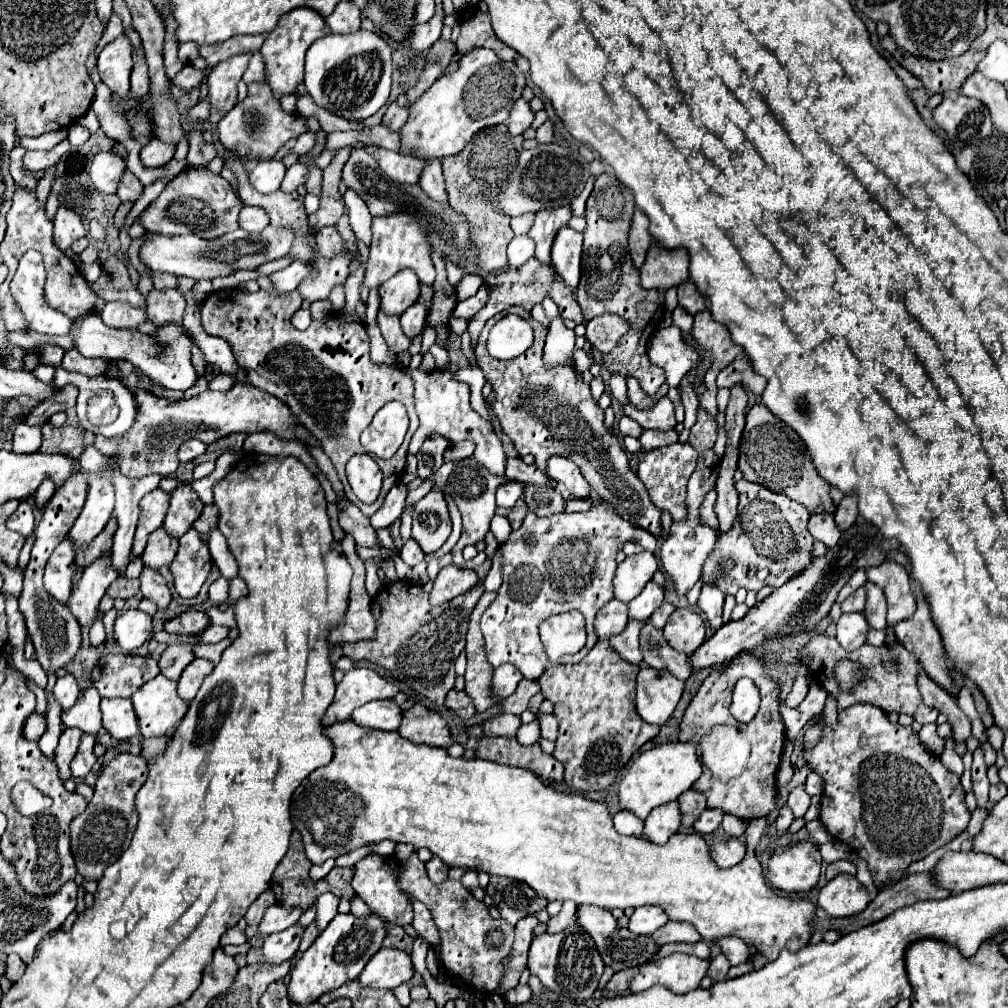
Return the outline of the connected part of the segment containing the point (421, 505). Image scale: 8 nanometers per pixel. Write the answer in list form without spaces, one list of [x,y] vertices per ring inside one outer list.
[[[440,490],[428,492],[422,500],[418,500],[414,508],[412,522],[412,538],[422,546],[426,554],[436,552],[450,536],[452,520],[448,512],[448,502]]]

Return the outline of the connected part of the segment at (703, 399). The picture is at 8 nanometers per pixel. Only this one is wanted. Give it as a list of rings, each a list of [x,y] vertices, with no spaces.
[[[704,310],[700,314],[694,316],[694,328],[692,328],[692,338],[696,340],[696,344],[710,352],[712,356],[712,364],[704,376],[704,384],[708,388],[708,392],[704,396],[700,396],[700,406],[708,410],[708,414],[716,416],[718,408],[716,408],[716,376],[722,368],[726,368],[736,356],[742,354],[740,346],[732,344],[732,340],[728,338],[728,330],[714,322],[710,312]]]

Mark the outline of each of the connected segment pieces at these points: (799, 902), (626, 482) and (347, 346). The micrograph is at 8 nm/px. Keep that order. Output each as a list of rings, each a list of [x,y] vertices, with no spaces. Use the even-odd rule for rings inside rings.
[[[350,720],[328,726],[326,728],[326,734],[334,742],[334,758],[332,758],[330,764],[326,764],[326,766],[318,768],[316,772],[312,772],[296,788],[296,792],[292,796],[292,808],[290,808],[294,828],[300,830],[302,840],[304,840],[304,848],[306,848],[306,856],[310,858],[312,864],[322,864],[328,858],[338,858],[342,854],[348,854],[350,850],[356,850],[356,848],[362,848],[362,846],[368,846],[368,844],[378,844],[382,840],[394,840],[394,842],[408,842],[414,848],[428,848],[446,866],[470,868],[470,870],[476,870],[476,872],[486,872],[488,876],[506,876],[506,878],[520,880],[520,882],[528,884],[538,896],[542,896],[542,898],[546,898],[550,902],[552,900],[560,900],[560,902],[572,900],[576,904],[596,904],[596,906],[606,908],[606,910],[614,910],[614,908],[622,908],[624,910],[628,906],[638,908],[638,906],[646,906],[646,904],[656,904],[662,910],[666,910],[666,914],[670,916],[670,920],[692,924],[698,930],[698,934],[702,936],[702,940],[718,940],[722,936],[738,936],[738,938],[742,938],[748,944],[748,948],[750,948],[750,952],[752,952],[754,958],[760,956],[760,960],[766,960],[766,962],[776,960],[778,958],[778,952],[782,948],[800,950],[800,946],[808,944],[808,940],[814,934],[814,928],[812,926],[814,926],[814,918],[816,918],[816,906],[808,898],[780,896],[772,888],[768,888],[766,882],[764,882],[762,866],[756,860],[755,848],[767,827],[766,818],[757,818],[749,822],[744,833],[747,842],[746,858],[740,864],[732,866],[732,868],[718,868],[716,862],[710,856],[708,842],[700,834],[696,834],[696,832],[694,834],[680,834],[678,832],[678,834],[670,836],[670,840],[666,844],[654,844],[654,842],[650,842],[644,836],[640,836],[640,838],[636,838],[636,836],[620,836],[614,830],[614,826],[612,826],[612,814],[608,812],[608,806],[606,804],[588,800],[582,794],[560,792],[554,786],[544,784],[530,770],[524,770],[524,768],[508,768],[508,766],[502,766],[498,762],[480,760],[480,758],[474,758],[474,760],[452,758],[446,752],[446,748],[432,748],[432,746],[426,746],[426,744],[414,744],[414,742],[408,742],[406,738],[402,738],[398,732],[370,730],[370,728],[364,728],[364,726],[360,726],[356,722],[350,722]]]
[[[512,306],[490,318],[476,346],[476,358],[478,364],[486,376],[494,384],[496,390],[496,402],[494,412],[500,420],[502,430],[510,436],[520,456],[532,454],[536,458],[536,466],[544,470],[546,460],[550,456],[568,456],[572,462],[576,462],[582,470],[582,476],[588,480],[588,484],[600,494],[600,498],[614,506],[614,510],[620,514],[622,520],[630,522],[636,528],[648,530],[652,536],[660,538],[662,524],[660,524],[660,510],[652,506],[652,500],[646,494],[644,484],[636,478],[632,472],[628,458],[618,442],[618,438],[604,428],[604,412],[590,396],[590,386],[576,378],[574,366],[566,366],[564,370],[544,370],[542,362],[542,348],[548,328],[536,322],[530,312],[526,312],[520,306]],[[507,314],[520,314],[526,318],[534,328],[534,344],[526,350],[526,354],[520,354],[512,360],[496,360],[486,352],[488,333],[498,318]]]
[[[220,290],[220,292],[212,292],[202,304],[200,304],[200,312],[202,312],[202,328],[210,334],[210,336],[218,336],[222,340],[226,340],[232,346],[232,352],[236,356],[236,362],[240,368],[246,370],[248,382],[252,382],[252,386],[276,396],[278,400],[286,402],[288,408],[298,416],[298,422],[310,430],[310,434],[318,440],[322,440],[322,450],[328,454],[328,458],[332,460],[346,496],[352,504],[356,504],[366,516],[374,514],[380,506],[384,496],[388,494],[388,490],[400,482],[402,474],[404,474],[404,466],[406,466],[406,452],[408,452],[408,444],[412,434],[418,428],[418,416],[414,410],[414,402],[412,402],[412,394],[414,394],[414,382],[412,378],[402,372],[396,366],[388,366],[388,364],[376,364],[370,360],[370,338],[366,332],[366,326],[362,322],[348,322],[342,314],[332,314],[326,320],[312,320],[312,324],[306,330],[296,330],[290,322],[292,314],[300,308],[302,304],[302,296],[298,292],[292,292],[290,296],[270,296],[264,290],[258,292],[248,292],[248,290]],[[390,400],[398,400],[404,402],[406,410],[408,410],[408,418],[410,418],[410,428],[406,434],[406,440],[402,444],[402,448],[390,458],[390,460],[380,460],[378,466],[384,474],[384,482],[382,482],[382,490],[376,502],[372,504],[364,504],[356,498],[356,494],[352,492],[346,474],[344,474],[344,466],[346,462],[354,456],[354,454],[362,454],[364,448],[360,444],[360,434],[364,430],[364,426],[368,426],[368,422],[372,420],[372,414],[376,414],[376,410],[380,410],[380,406],[384,406]]]

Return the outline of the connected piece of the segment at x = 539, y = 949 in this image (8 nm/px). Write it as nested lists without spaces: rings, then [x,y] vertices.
[[[572,924],[568,926],[568,930],[562,930],[558,934],[534,936],[528,954],[528,970],[530,974],[540,978],[544,988],[570,1000],[586,1000],[592,998],[594,990],[598,988],[604,962],[588,932],[584,932],[578,924]]]

